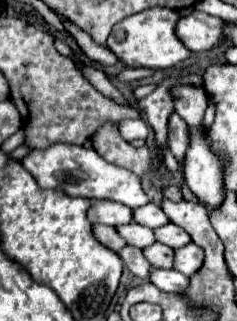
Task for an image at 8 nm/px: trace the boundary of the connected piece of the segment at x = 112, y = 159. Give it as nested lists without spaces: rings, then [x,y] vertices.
[[[104,122],[90,138],[92,148],[110,164],[132,170],[140,180],[152,170],[152,150],[148,146],[134,148],[120,132],[118,122]]]

